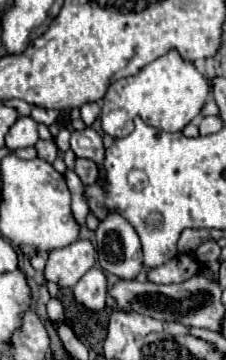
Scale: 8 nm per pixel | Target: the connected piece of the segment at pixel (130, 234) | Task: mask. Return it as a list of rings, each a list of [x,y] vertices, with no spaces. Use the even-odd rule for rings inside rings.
[[[117,213],[103,219],[95,231],[97,263],[119,279],[135,279],[143,267],[141,241],[135,229]]]

